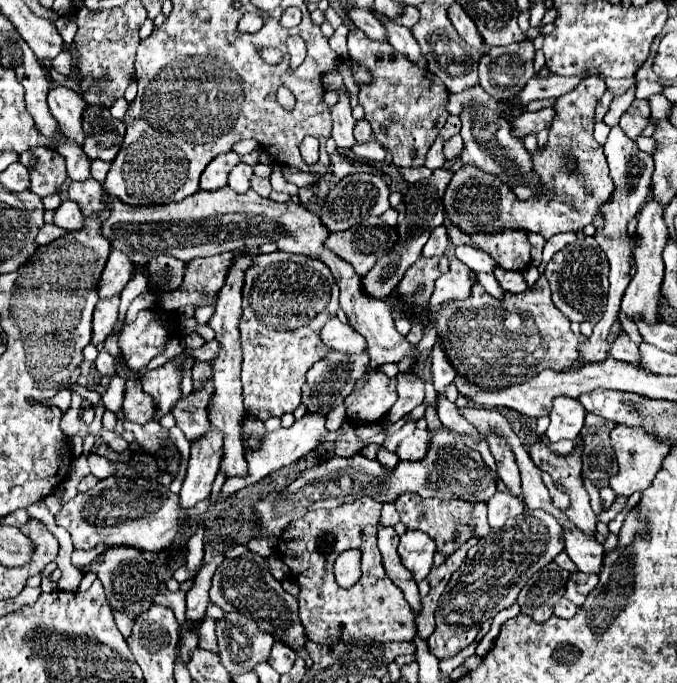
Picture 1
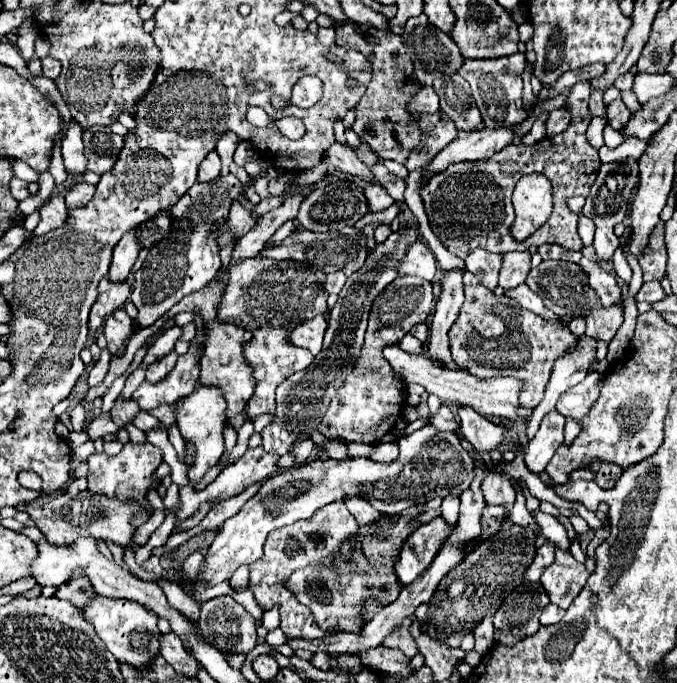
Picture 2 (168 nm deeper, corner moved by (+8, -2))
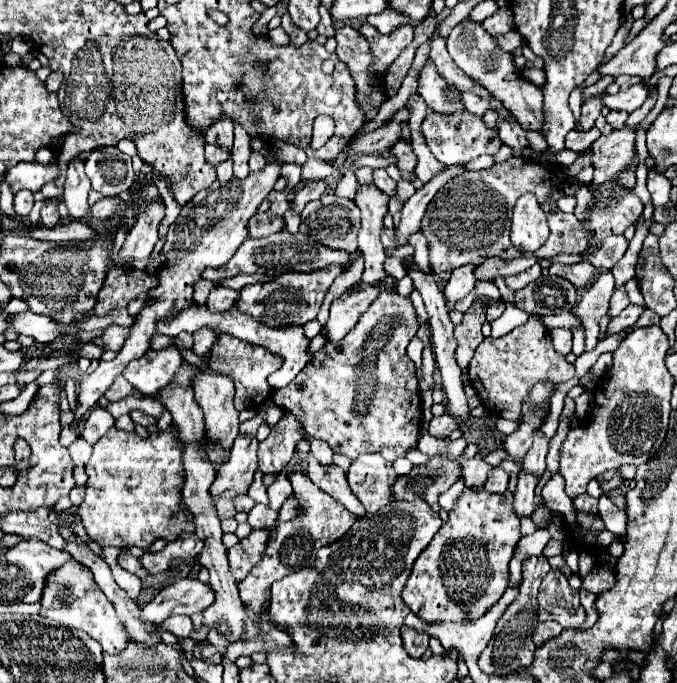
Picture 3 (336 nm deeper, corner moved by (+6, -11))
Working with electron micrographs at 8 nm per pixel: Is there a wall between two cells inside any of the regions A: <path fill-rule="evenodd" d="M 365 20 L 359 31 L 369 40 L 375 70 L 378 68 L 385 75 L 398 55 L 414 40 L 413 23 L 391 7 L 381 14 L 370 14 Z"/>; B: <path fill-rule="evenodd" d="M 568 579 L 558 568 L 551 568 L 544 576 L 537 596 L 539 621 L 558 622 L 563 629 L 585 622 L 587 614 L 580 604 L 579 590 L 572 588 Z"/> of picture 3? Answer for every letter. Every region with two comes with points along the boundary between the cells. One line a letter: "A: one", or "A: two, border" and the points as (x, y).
A: two, border (408, 20), (387, 33), (382, 33), (373, 25), (366, 23)
B: one

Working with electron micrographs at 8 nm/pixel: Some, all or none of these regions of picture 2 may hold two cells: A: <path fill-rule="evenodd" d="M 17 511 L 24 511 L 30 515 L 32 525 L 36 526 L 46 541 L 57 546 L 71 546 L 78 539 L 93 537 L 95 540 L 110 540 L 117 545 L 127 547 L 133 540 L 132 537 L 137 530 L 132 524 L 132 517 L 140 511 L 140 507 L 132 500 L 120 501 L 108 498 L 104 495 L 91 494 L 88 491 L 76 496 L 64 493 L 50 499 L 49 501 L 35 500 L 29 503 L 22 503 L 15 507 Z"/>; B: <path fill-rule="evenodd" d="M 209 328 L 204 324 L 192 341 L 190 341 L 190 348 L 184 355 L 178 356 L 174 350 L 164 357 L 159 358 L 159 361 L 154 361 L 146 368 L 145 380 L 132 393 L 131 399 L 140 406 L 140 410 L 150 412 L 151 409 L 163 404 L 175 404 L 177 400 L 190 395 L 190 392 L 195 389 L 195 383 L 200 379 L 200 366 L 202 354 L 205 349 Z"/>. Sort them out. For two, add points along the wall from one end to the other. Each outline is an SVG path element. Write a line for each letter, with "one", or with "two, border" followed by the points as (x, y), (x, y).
A: one
B: two, border (179, 356), (161, 381), (150, 382), (144, 380)

